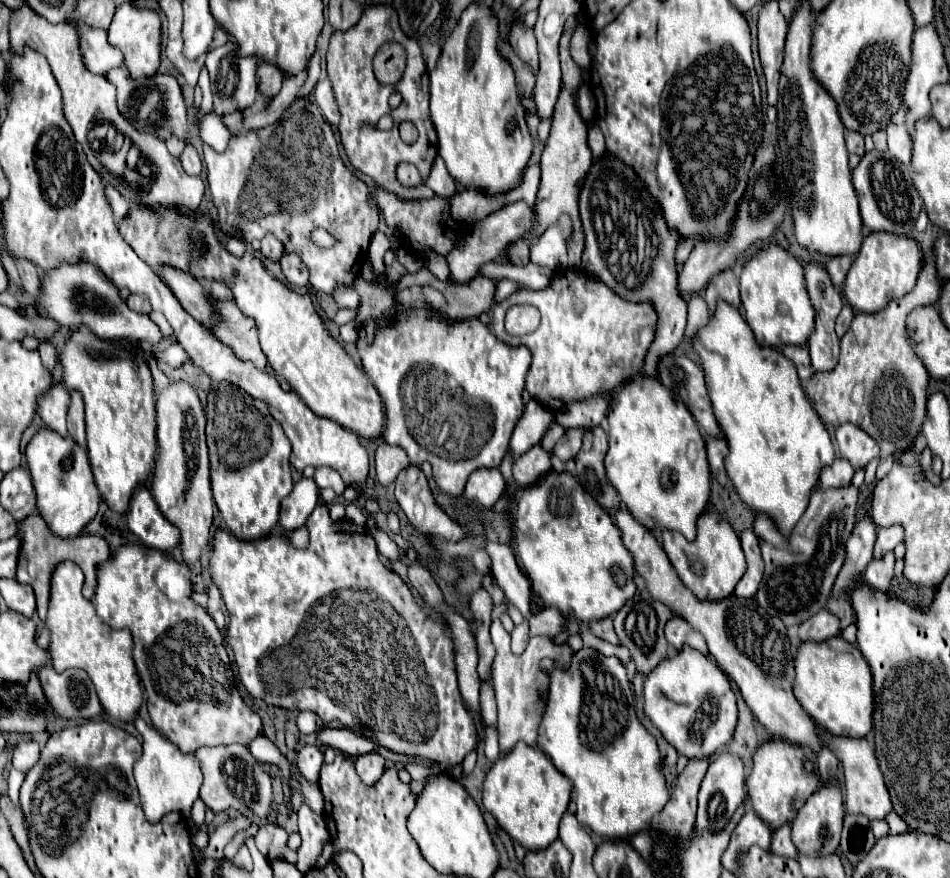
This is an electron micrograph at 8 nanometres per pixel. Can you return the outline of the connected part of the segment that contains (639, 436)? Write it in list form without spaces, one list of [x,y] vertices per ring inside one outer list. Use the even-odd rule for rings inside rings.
[[[634,377],[616,393],[606,419],[610,425],[606,471],[632,517],[646,529],[672,529],[692,541],[696,537],[696,521],[704,513],[710,497],[710,467],[706,459],[706,439],[690,409],[676,399],[672,391],[664,389],[658,379]]]

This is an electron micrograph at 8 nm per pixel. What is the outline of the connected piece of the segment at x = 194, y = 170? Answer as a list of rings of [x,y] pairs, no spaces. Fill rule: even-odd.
[[[190,143],[184,147],[184,151],[180,155],[180,163],[188,175],[200,175],[200,171],[202,171],[202,159]]]

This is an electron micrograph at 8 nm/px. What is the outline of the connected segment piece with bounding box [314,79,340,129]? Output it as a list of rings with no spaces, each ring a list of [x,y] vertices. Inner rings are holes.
[[[328,79],[318,81],[318,85],[314,89],[314,103],[320,107],[326,123],[330,123],[330,127],[336,129],[338,127],[338,121],[340,121],[340,113],[336,109],[336,101],[332,97],[332,89],[328,85]]]

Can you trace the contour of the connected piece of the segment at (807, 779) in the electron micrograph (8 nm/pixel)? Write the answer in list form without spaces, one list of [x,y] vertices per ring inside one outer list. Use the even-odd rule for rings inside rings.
[[[770,739],[762,743],[754,755],[754,765],[746,777],[748,797],[754,805],[754,811],[770,827],[790,823],[796,817],[800,805],[820,787],[820,775],[816,771],[816,753],[808,747],[792,745],[784,739]]]

